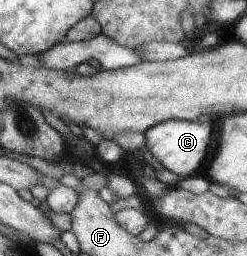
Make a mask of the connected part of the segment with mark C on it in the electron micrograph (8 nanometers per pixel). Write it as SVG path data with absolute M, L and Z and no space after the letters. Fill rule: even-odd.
M164 120L146 129L143 134L143 149L150 152L164 169L172 171L179 178L188 177L192 173L200 171L200 165L204 165L208 161L206 155L208 155L208 147L212 143L212 125L210 123L198 123L196 120Z

